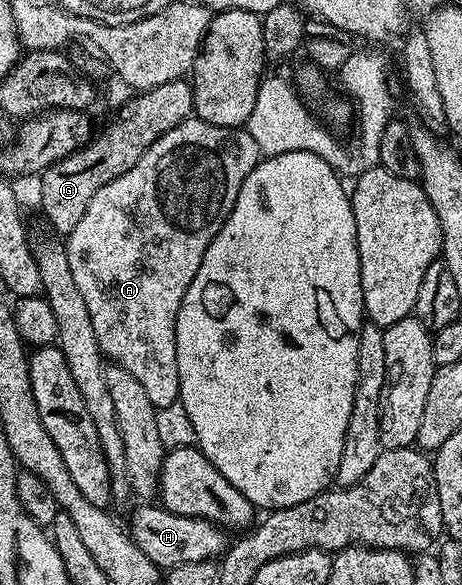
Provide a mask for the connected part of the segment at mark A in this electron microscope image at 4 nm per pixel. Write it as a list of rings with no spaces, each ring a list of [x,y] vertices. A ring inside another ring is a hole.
[[[196,118],[184,120],[160,136],[127,174],[95,190],[91,206],[87,206],[75,230],[67,233],[67,262],[71,262],[75,286],[83,293],[83,302],[87,302],[87,314],[91,314],[91,326],[95,326],[95,338],[99,338],[102,352],[112,363],[139,378],[147,398],[157,409],[179,400],[175,318],[183,294],[191,286],[191,278],[199,274],[199,262],[203,262],[207,246],[219,234],[247,174],[255,170],[260,159],[259,146],[255,146],[255,138],[244,127],[224,128]]]

